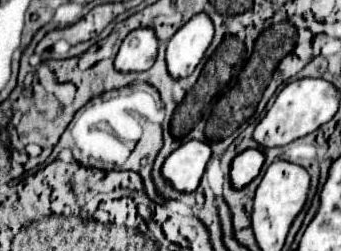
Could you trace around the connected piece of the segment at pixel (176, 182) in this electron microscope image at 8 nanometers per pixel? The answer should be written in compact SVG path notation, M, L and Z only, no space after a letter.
M191 140L167 156L161 174L175 190L189 194L199 186L209 158L211 146L207 142Z

